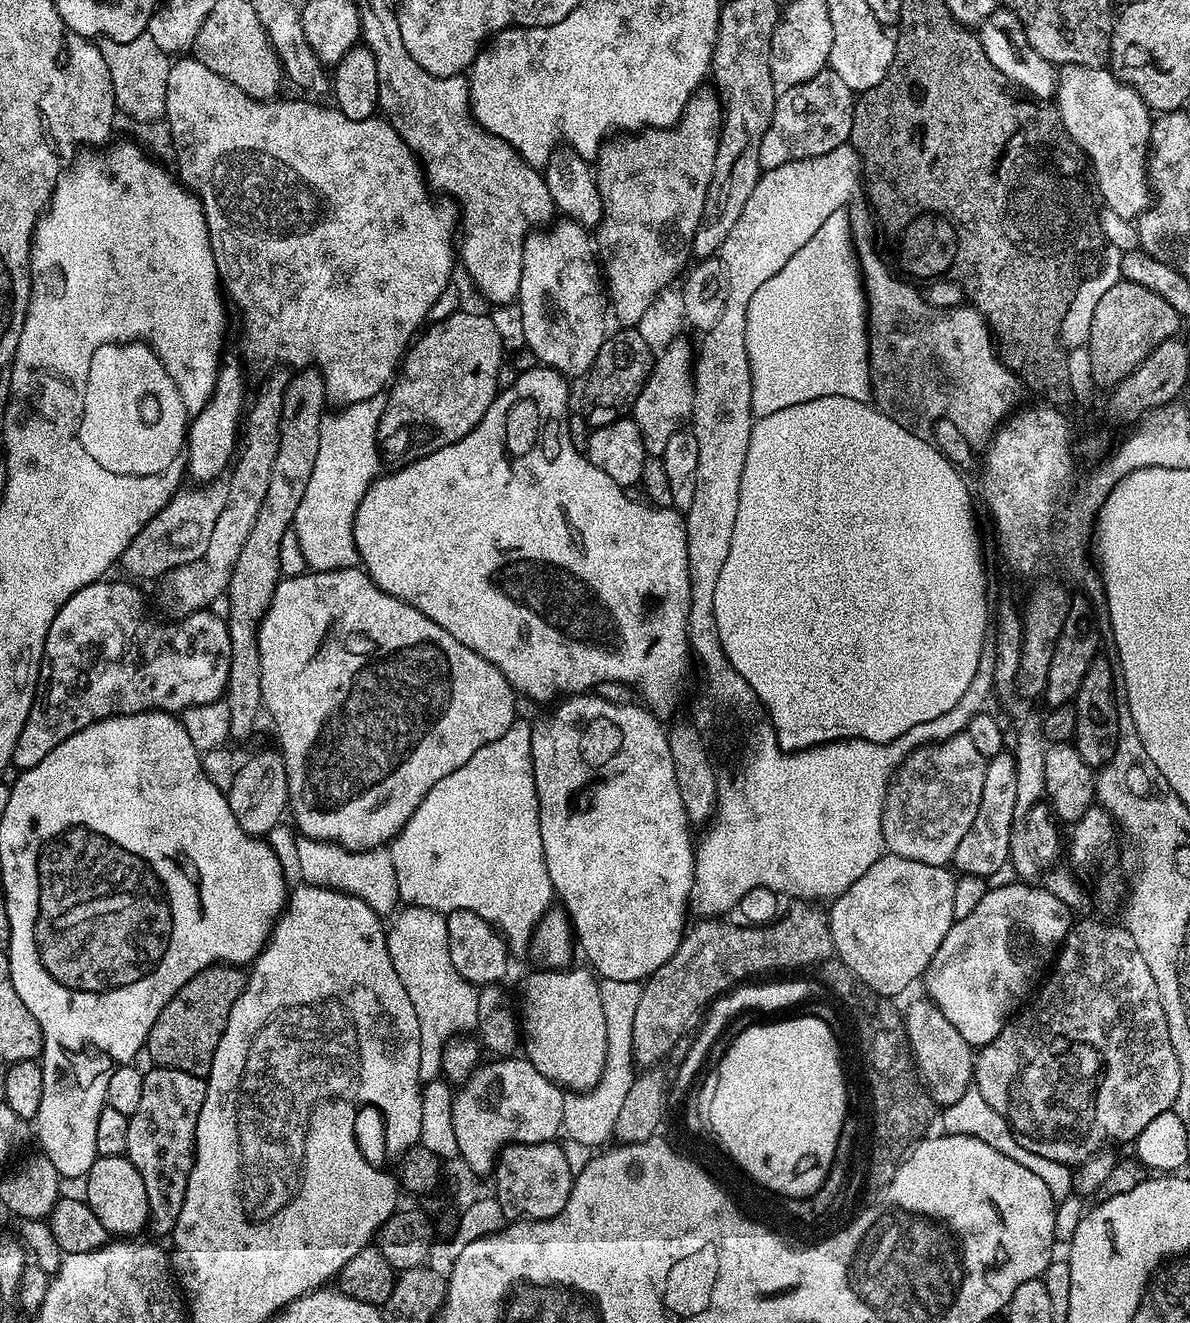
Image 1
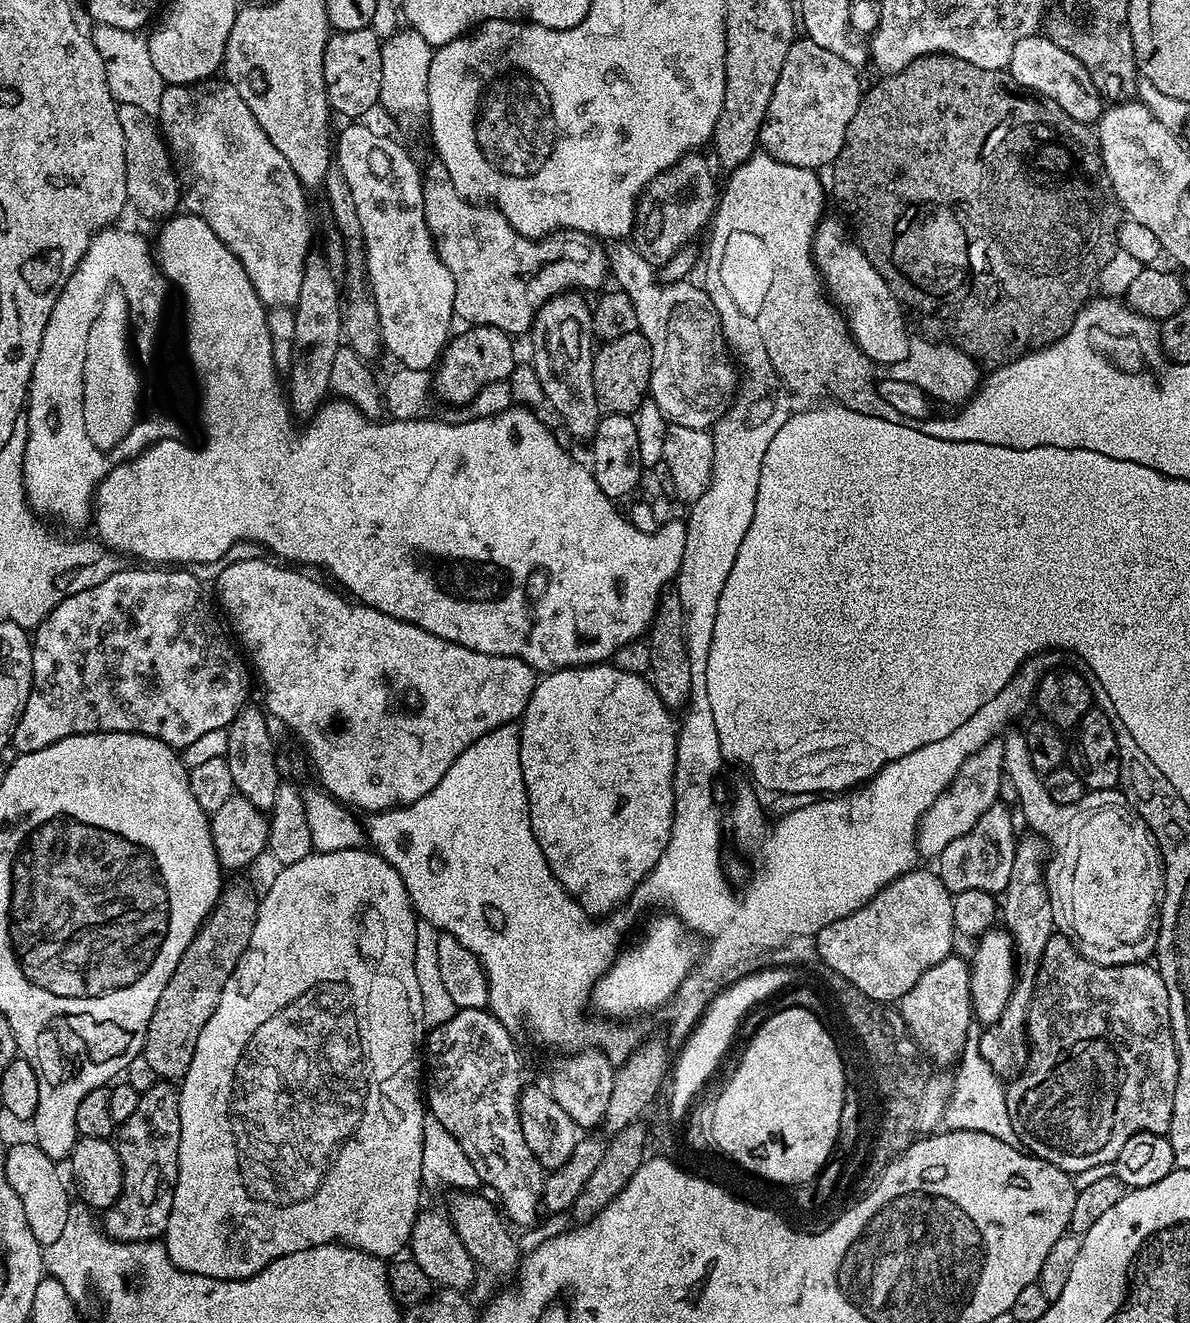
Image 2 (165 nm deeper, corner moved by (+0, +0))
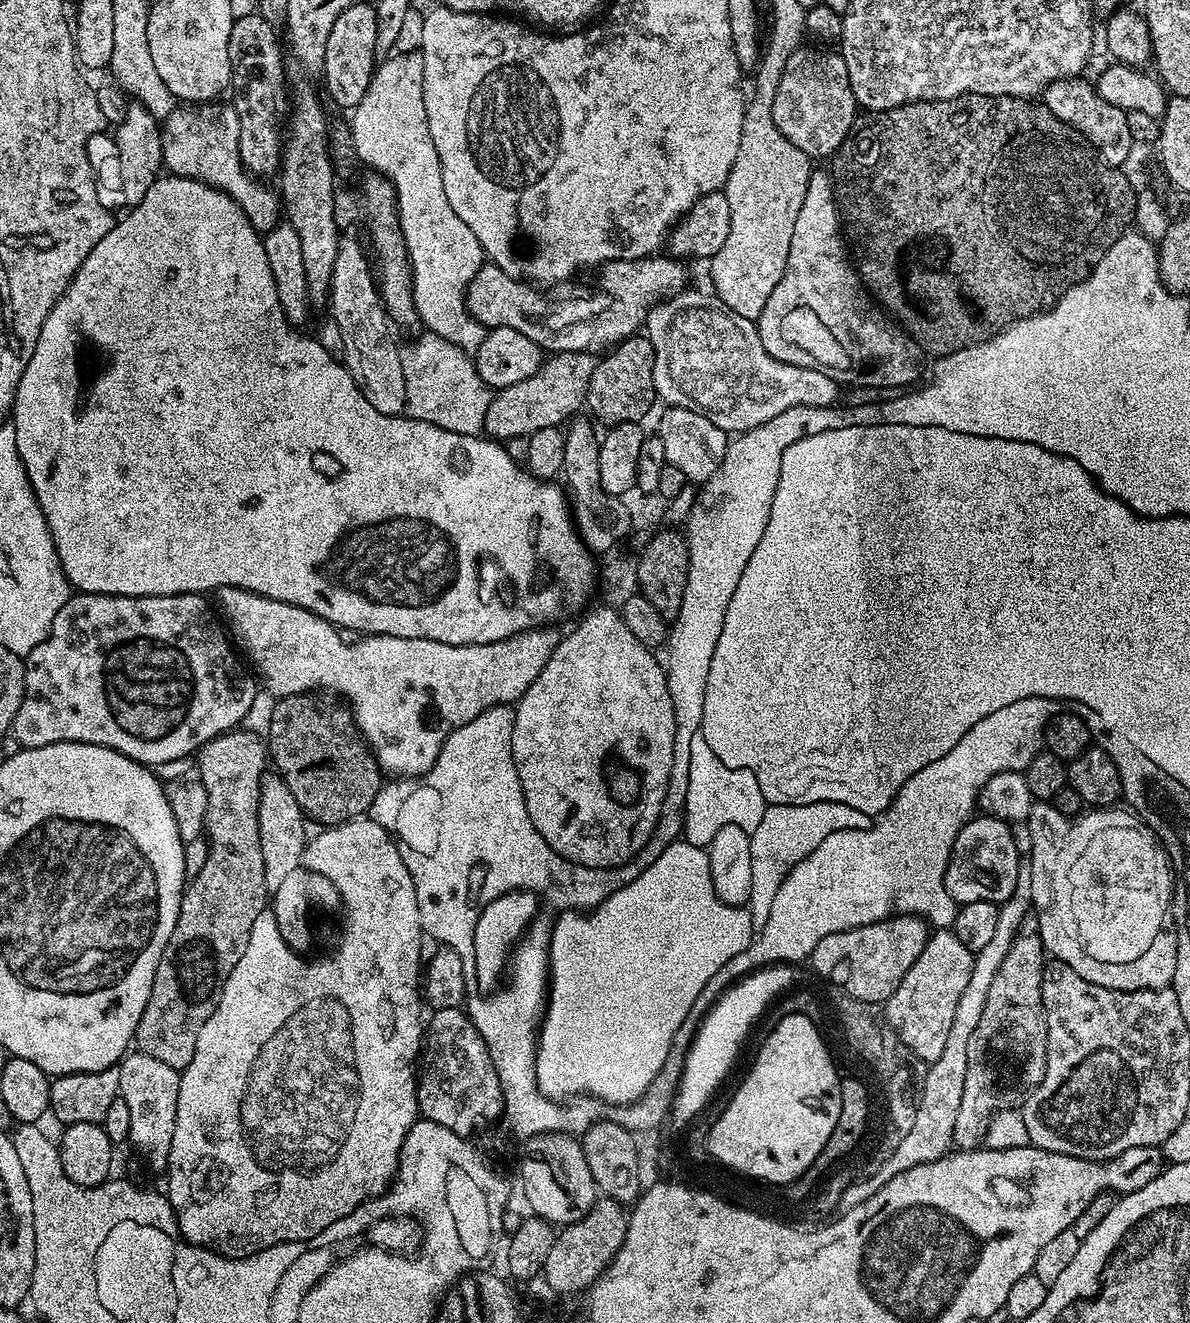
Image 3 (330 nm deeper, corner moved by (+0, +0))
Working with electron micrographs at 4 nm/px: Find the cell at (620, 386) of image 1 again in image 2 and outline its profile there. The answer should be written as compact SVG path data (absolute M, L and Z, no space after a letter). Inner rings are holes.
M639 330L622 334L622 338L603 341L595 349L592 358L594 370L594 394L598 398L601 413L613 416L635 414L641 402L649 395L652 355L650 342L646 342Z

